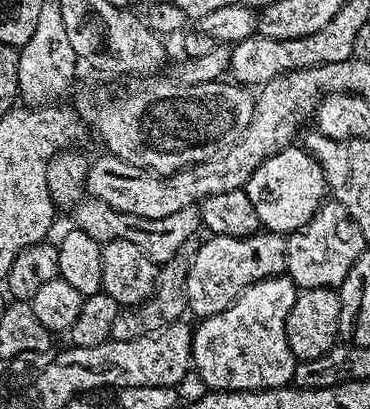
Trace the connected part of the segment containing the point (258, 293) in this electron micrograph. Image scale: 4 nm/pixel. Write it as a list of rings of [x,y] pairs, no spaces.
[[[283,273],[274,275],[259,283],[253,283],[228,309],[216,313],[212,317],[201,320],[193,328],[194,357],[193,370],[202,378],[203,388],[210,391],[267,391],[270,387],[287,386],[294,378],[296,362],[292,349],[288,349],[286,322],[288,313],[292,313],[292,305],[296,305],[299,288],[295,287],[290,276]]]

